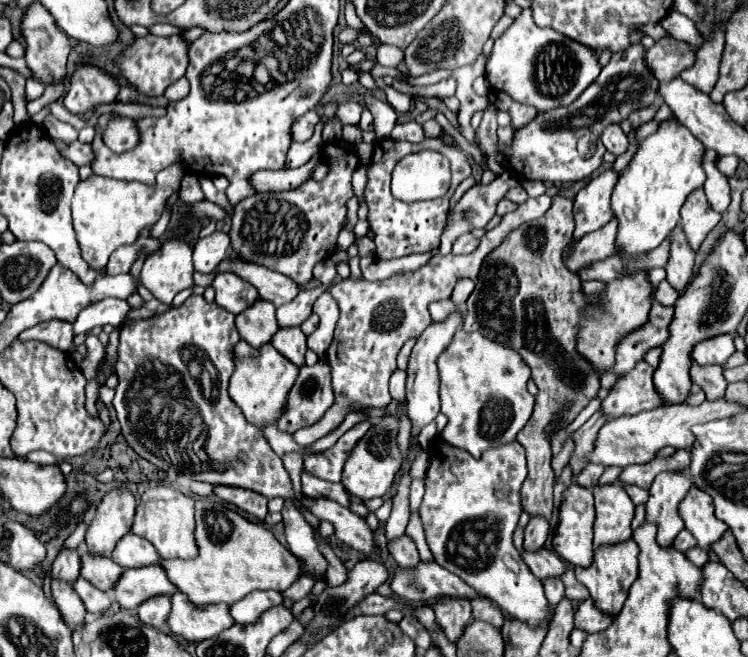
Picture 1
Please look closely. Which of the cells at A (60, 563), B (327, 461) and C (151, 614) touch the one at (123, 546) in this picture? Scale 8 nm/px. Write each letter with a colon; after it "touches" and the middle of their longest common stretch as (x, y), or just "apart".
A: apart
B: apart
C: apart

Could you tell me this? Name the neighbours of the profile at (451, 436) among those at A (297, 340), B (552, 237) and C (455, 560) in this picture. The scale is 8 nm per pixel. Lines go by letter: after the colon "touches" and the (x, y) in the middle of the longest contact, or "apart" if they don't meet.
A: apart
B: touches (504, 343)
C: touches (468, 452)

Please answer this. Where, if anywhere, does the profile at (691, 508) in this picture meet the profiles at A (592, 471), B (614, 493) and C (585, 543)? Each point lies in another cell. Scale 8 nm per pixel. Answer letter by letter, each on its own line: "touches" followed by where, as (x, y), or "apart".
A: apart
B: apart
C: apart

